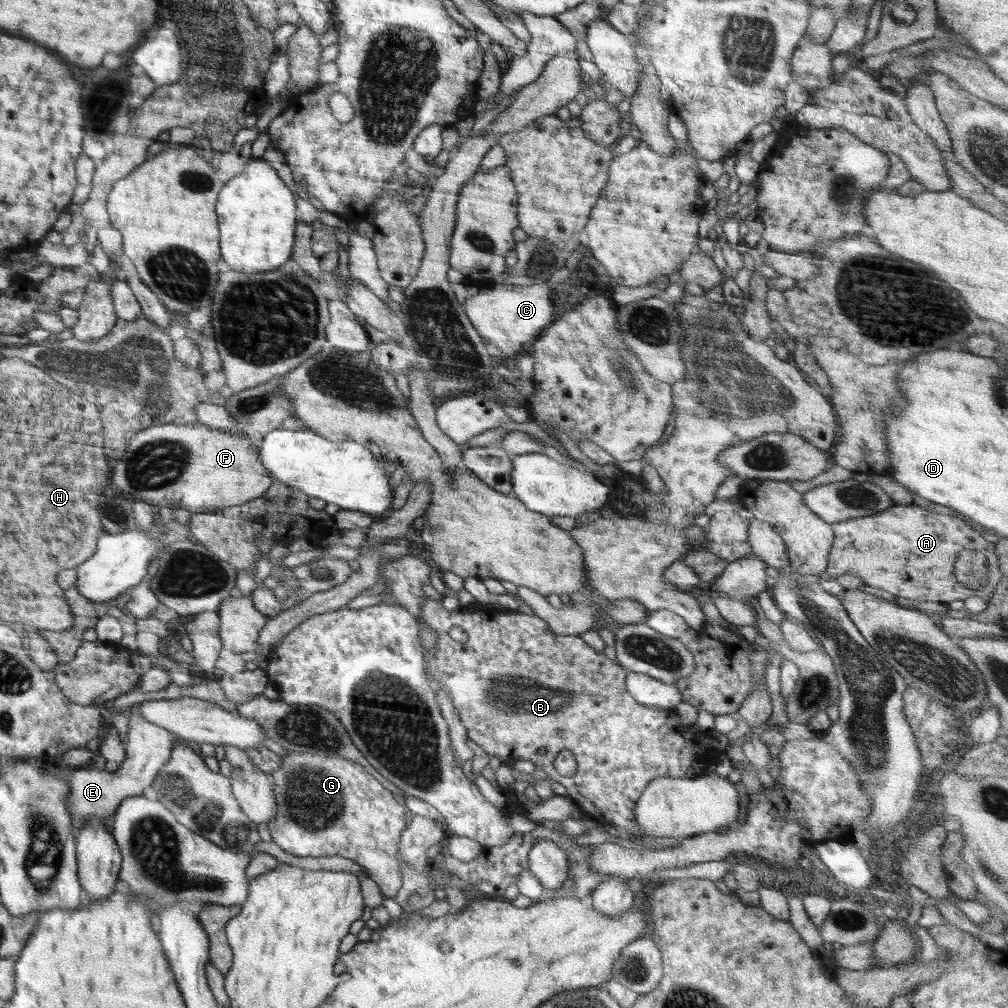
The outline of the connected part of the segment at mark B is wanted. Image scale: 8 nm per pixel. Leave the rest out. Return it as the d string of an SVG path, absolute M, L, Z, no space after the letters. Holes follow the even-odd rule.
M428 599L428 602L422 604L422 610L419 614L419 619L425 626L429 626L437 636L435 649L430 652L424 652L423 658L425 659L425 674L431 678L433 685L438 691L438 687L445 686L450 700L458 713L459 719L468 731L468 739L474 741L489 758L495 756L500 760L501 764L512 765L519 758L525 758L531 760L535 764L535 768L543 770L549 776L552 782L559 782L562 786L567 788L568 797L572 802L592 820L599 821L602 824L618 825L623 829L629 830L636 836L641 836L641 828L637 826L634 820L634 809L636 801L639 800L640 795L644 792L646 786L651 780L658 777L670 777L675 779L694 779L700 774L707 773L713 766L715 766L718 756L723 752L716 755L716 751L710 749L709 741L711 732L698 731L696 725L684 724L680 717L673 711L673 709L654 709L639 702L636 702L625 687L625 678L628 673L622 665L615 663L608 659L603 652L596 652L587 642L582 640L579 635L558 635L554 634L554 631L550 630L550 627L544 622L538 615L528 615L521 613L520 611L506 611L495 603L487 605L471 605L461 611L448 611L443 608L441 604L437 604L434 600ZM458 626L462 628L466 634L468 634L468 640L466 642L454 641L448 632L451 628ZM540 748L546 748L544 754L538 754ZM561 750L570 750L574 755L577 762L576 773L571 777L561 776L554 768L552 762L556 758L557 754Z

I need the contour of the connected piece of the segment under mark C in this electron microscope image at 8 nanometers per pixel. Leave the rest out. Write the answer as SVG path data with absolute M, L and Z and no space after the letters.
M492 282L478 289L477 295L469 295L462 307L483 340L492 342L502 355L513 360L523 353L522 345L525 342L534 341L553 322L550 298L555 291L546 282L536 286L508 286Z

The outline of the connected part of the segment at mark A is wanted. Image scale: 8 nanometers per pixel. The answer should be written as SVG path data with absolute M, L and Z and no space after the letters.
M904 505L894 506L890 510L883 510L872 516L834 523L832 529L835 538L825 570L826 574L832 578L850 572L859 576L868 586L888 591L897 598L922 600L922 602L948 604L952 601L965 601L974 597L972 589L968 590L965 584L954 580L952 576L954 563L956 556L962 550L986 550L988 542L976 530L972 530L968 524L964 524L958 518L940 516L920 506Z

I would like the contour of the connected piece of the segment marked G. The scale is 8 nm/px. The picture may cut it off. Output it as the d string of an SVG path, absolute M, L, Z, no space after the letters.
M286 753L281 763L271 772L273 793L276 799L277 813L269 823L272 841L284 852L300 857L330 857L340 855L357 862L365 868L385 897L394 898L402 886L398 845L401 834L406 830L406 810L399 804L390 790L384 788L365 768L357 762L326 756L320 753Z

